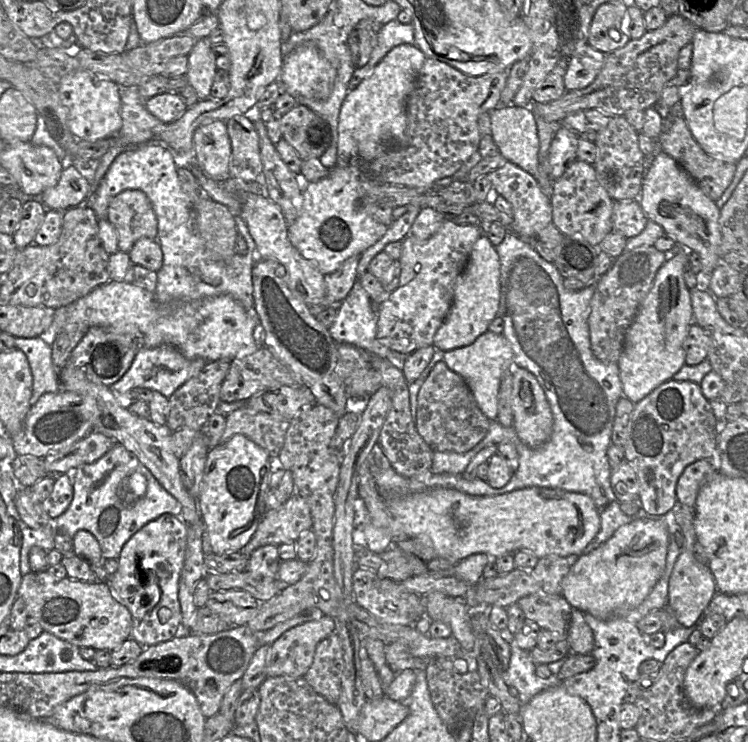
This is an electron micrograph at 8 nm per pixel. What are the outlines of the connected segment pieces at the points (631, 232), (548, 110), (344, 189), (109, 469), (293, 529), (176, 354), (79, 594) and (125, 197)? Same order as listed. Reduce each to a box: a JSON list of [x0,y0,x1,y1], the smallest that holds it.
[[612,199,646,239],[532,13,697,124],[288,44,427,274],[54,443,181,560],[239,493,311,557],[109,345,208,400],[18,571,132,652],[107,190,157,253]]

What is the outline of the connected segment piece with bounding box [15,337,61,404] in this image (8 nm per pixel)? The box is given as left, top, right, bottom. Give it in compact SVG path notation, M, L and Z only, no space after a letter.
M40 337L15 338L15 346L27 357L32 373L31 404L45 393L61 390L59 370L52 362L52 347Z

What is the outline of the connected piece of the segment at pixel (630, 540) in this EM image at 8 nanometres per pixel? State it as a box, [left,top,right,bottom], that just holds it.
[561,518,670,619]

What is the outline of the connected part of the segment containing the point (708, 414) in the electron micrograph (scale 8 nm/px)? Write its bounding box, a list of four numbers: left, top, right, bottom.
[624,379,719,515]

